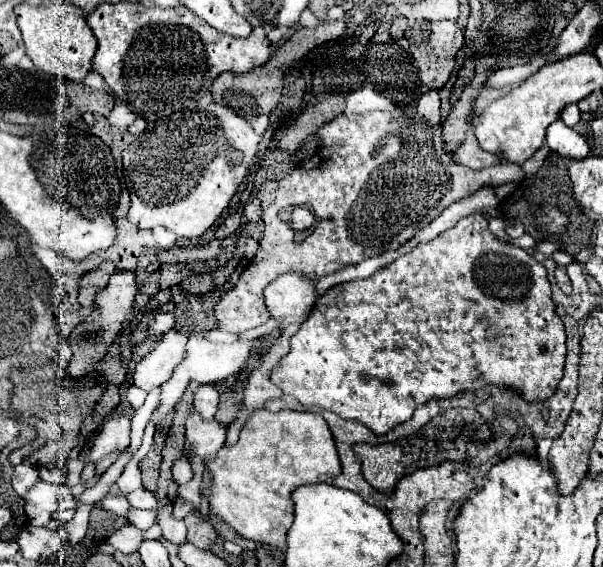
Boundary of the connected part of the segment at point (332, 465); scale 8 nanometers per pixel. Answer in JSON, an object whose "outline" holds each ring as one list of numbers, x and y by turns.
{"outline":[[266,408,254,412,240,432,240,440,234,446,222,446,218,456,206,462,206,470,212,474,210,486,204,490,204,496,210,504,210,512,230,524,240,536,264,542,270,546,286,544,286,530,292,524,292,500,290,492,300,484,324,482,328,476,336,476,340,472,340,462,334,446,332,432,324,418,314,412,296,412,296,410,280,410,270,412]]}

